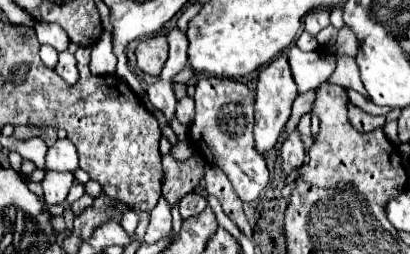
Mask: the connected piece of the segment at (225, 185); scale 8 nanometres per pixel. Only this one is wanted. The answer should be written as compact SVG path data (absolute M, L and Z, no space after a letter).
M206 164L206 192L216 196L224 208L224 212L230 216L230 220L244 232L252 232L244 212L242 212L242 202L236 198L230 180L226 178L226 174L222 170L218 170L218 166L214 164Z

